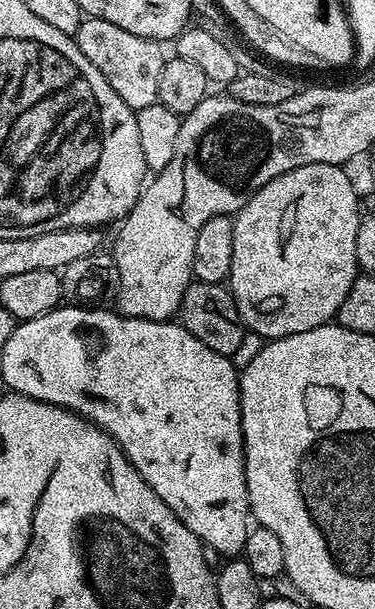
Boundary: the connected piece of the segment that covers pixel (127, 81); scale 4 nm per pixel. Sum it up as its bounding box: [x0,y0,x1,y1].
[75,16,167,110]

